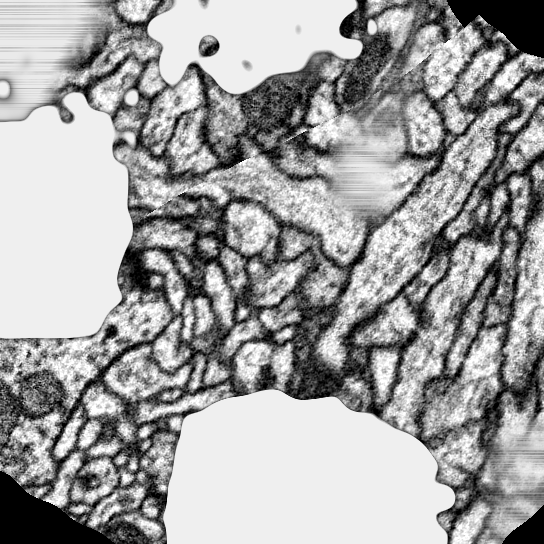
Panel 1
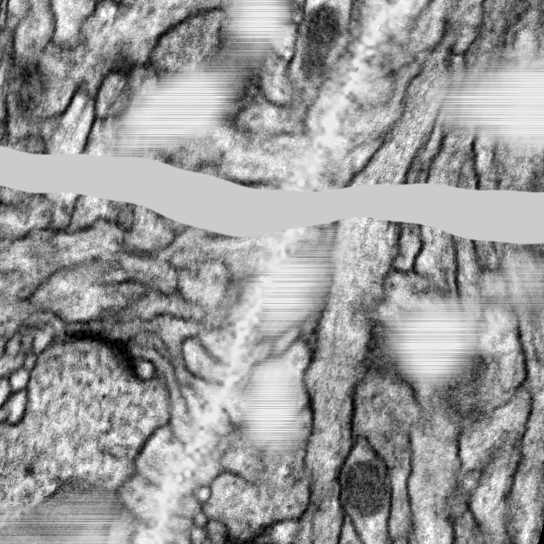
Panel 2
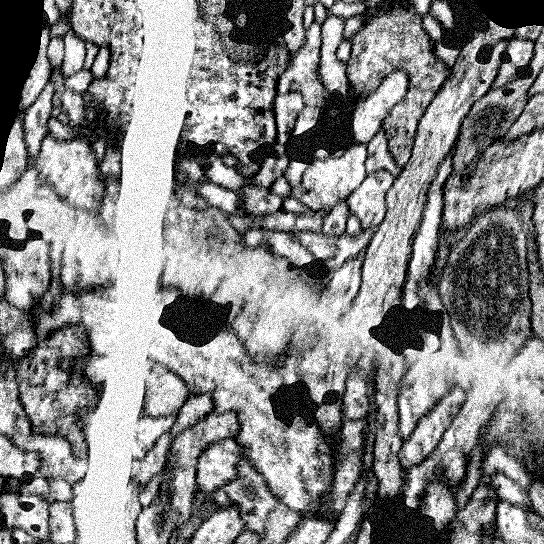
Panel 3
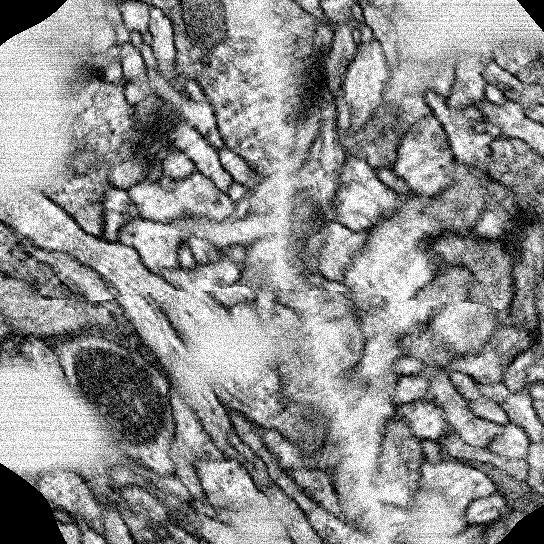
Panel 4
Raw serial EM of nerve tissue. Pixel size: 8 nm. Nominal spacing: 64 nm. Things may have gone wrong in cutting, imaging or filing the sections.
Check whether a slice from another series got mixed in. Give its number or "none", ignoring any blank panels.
none

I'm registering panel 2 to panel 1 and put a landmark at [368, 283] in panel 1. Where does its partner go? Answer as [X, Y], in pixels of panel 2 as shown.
[353, 262]

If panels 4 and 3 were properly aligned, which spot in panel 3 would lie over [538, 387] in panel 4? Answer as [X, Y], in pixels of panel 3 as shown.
[56, 479]

